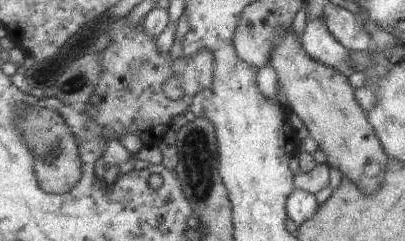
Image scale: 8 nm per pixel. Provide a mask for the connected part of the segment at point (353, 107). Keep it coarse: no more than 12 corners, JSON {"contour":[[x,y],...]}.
{"contour":[[291,26],[270,62],[324,164],[363,195],[387,156],[347,77]]}

